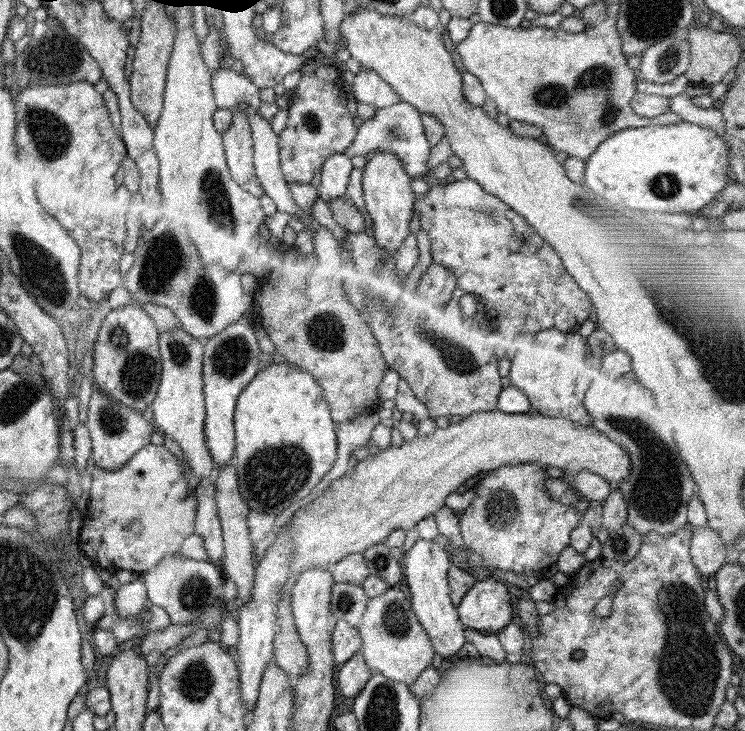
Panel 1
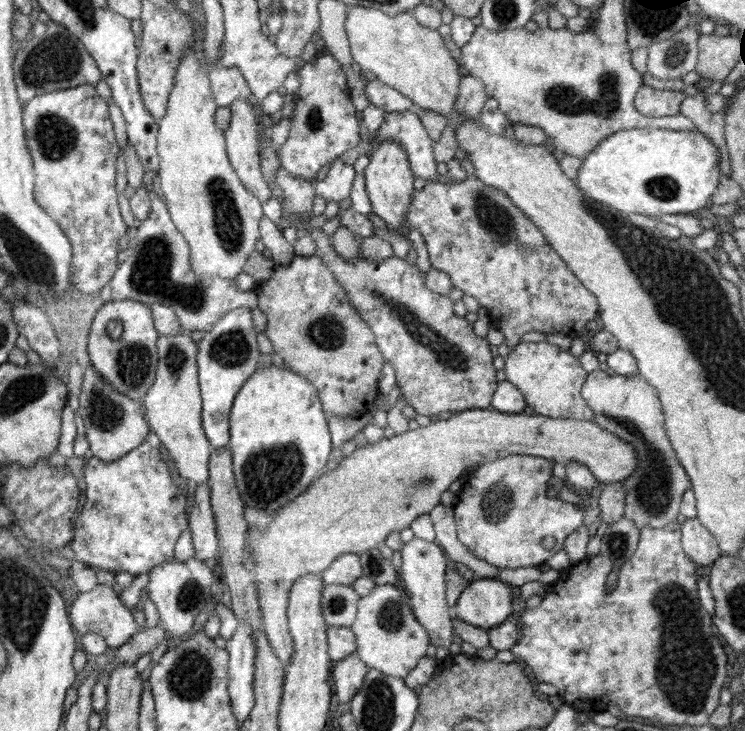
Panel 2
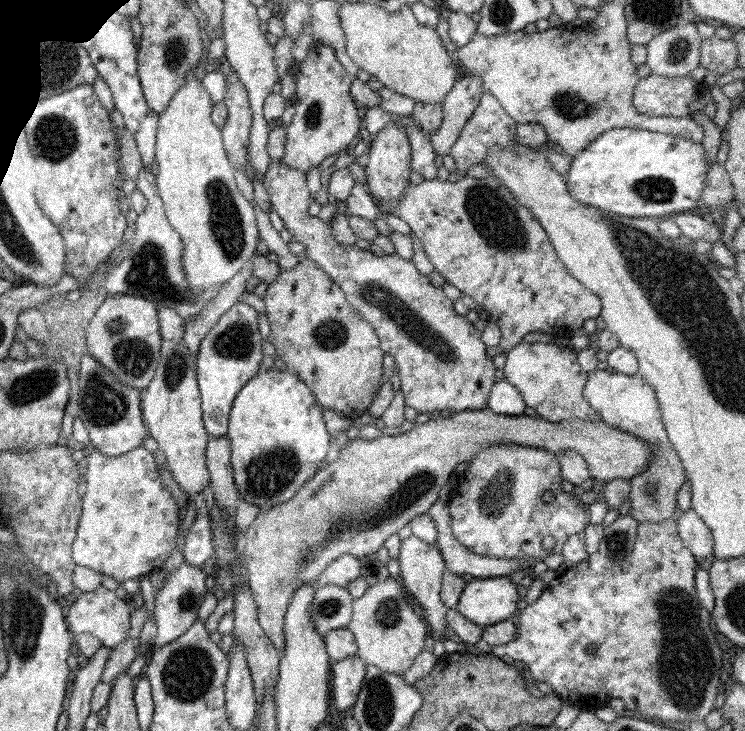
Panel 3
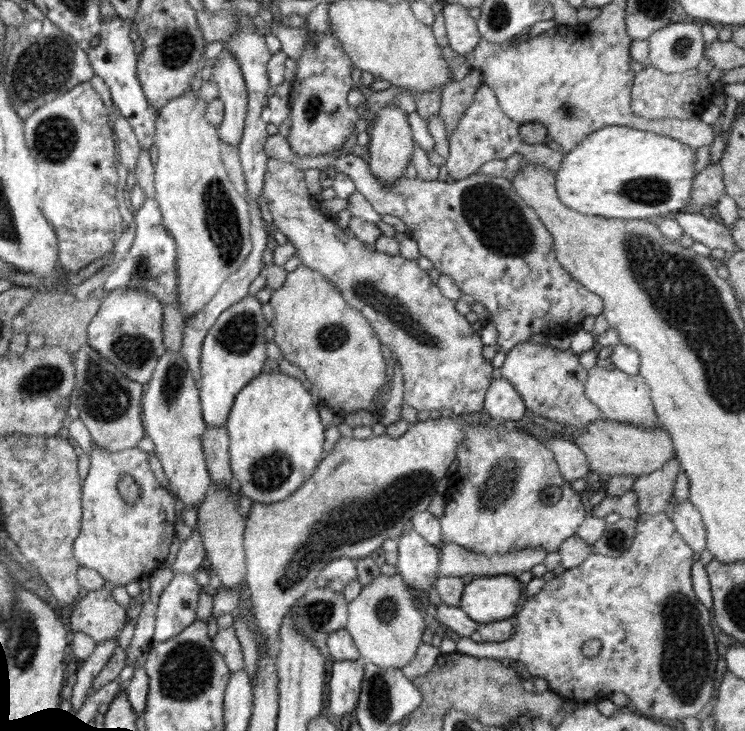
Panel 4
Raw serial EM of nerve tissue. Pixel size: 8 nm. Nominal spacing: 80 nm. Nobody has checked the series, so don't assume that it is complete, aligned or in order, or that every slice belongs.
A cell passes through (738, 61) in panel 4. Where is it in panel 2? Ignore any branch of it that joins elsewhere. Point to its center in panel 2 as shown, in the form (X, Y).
(718, 55)

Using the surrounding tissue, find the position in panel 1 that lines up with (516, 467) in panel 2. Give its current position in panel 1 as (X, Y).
(520, 469)

